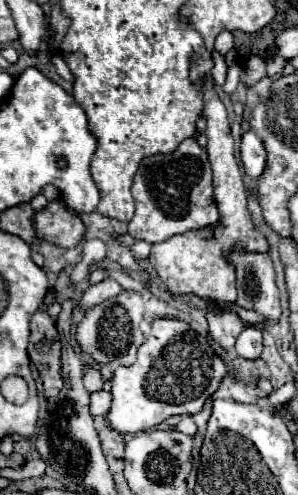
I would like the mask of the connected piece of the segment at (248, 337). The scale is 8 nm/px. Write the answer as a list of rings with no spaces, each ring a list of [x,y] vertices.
[[[247,326],[239,338],[237,338],[237,344],[235,344],[235,352],[241,356],[241,358],[247,358],[247,360],[257,360],[263,352],[263,336],[261,336],[261,330],[255,328],[255,326]]]

